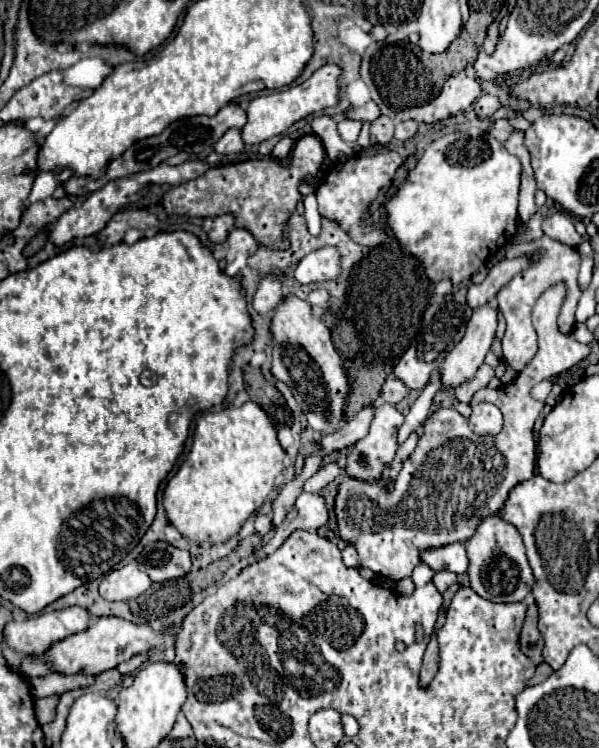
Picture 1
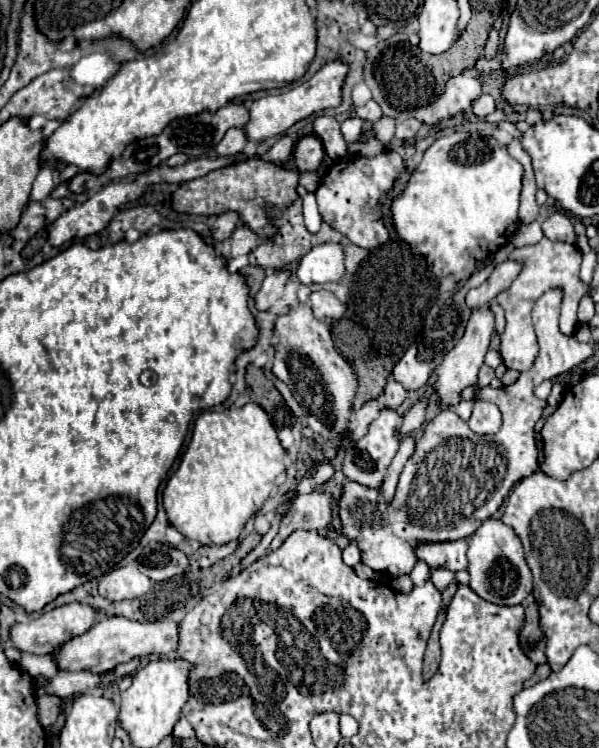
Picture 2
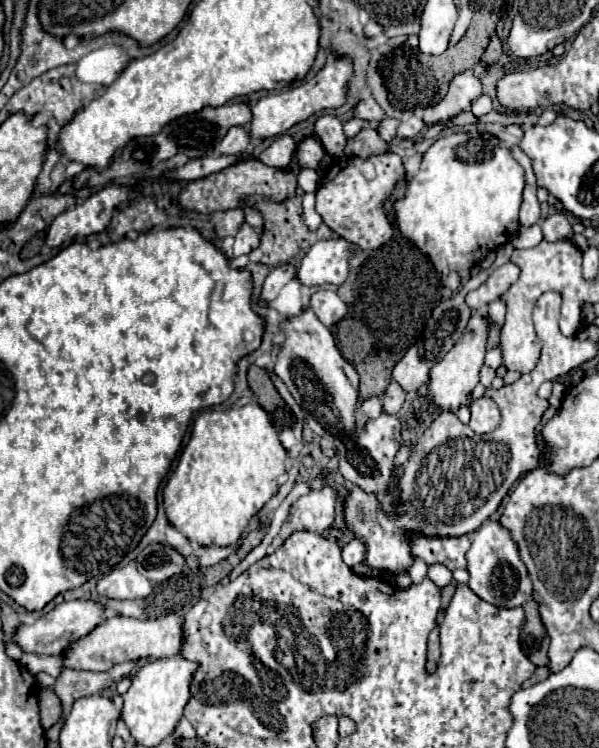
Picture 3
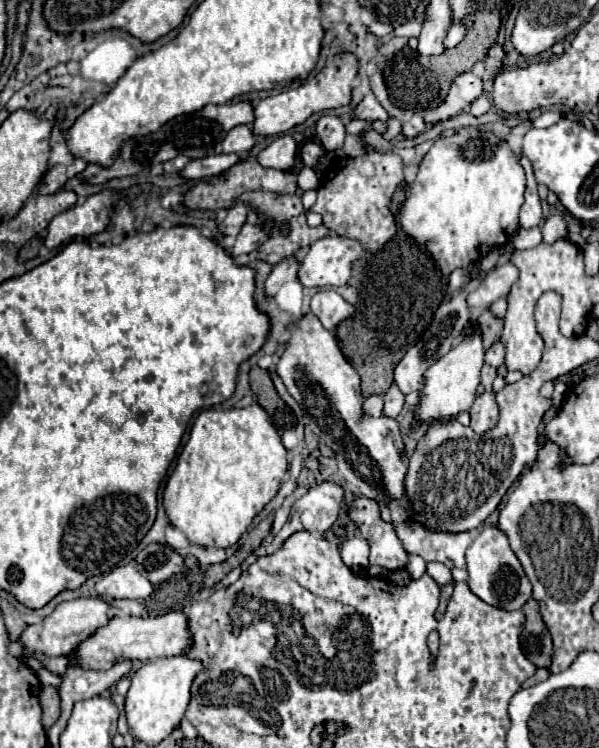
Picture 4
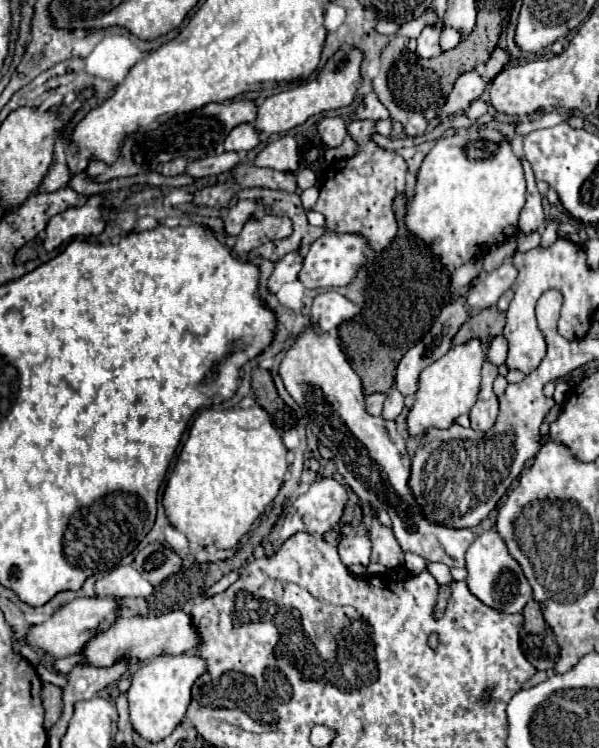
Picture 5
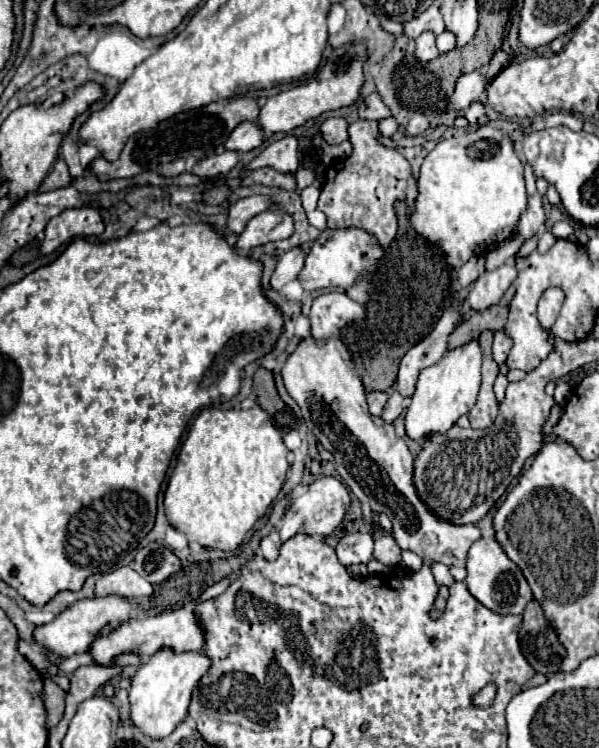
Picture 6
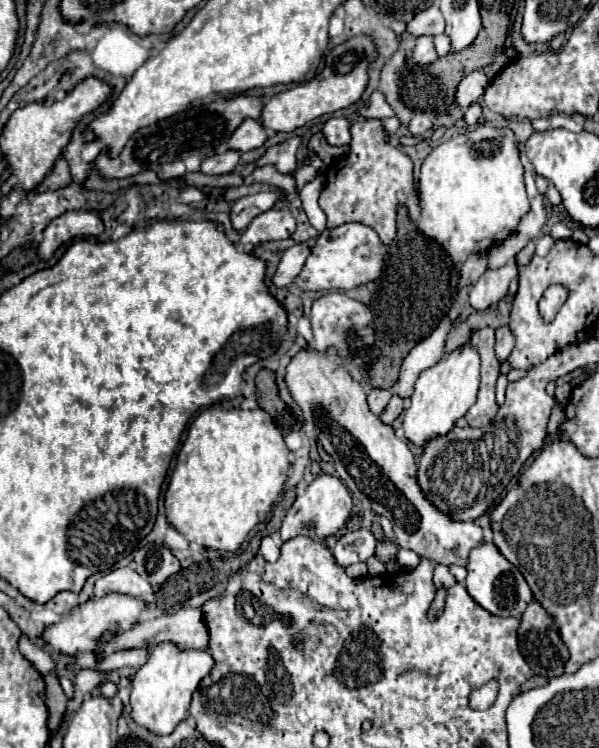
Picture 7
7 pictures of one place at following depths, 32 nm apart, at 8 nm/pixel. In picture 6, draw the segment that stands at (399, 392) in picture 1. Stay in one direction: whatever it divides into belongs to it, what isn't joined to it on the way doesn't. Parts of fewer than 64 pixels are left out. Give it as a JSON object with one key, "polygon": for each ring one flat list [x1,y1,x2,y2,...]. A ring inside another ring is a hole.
{"polygon":[[392,392,392,396,388,398,388,402,386,402,384,412,382,412,380,418,382,418,384,422,394,422,394,420,402,414,402,410,404,410,402,402,404,402,404,398,402,398,398,392]]}

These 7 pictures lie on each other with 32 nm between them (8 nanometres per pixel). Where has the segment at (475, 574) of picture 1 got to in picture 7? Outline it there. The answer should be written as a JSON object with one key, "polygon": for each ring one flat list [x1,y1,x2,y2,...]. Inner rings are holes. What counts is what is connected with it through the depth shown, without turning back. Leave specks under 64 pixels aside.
{"polygon":[[482,544,470,552,468,560,468,576,466,576,466,590,480,604,484,610,492,612,494,616,516,616,520,618,526,610,526,606,534,600,532,590,528,588,524,576,518,572,516,566,512,566,492,544]]}

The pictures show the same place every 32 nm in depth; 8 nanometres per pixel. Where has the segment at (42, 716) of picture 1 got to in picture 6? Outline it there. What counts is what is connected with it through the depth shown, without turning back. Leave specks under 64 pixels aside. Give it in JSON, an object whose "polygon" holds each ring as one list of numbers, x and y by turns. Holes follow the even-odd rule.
{"polygon":[[46,678,44,680,44,706,46,706,46,712,48,712,48,718,46,718,46,726,52,730,58,726,58,722,62,720,62,714,64,714,64,690,52,680,52,678]]}

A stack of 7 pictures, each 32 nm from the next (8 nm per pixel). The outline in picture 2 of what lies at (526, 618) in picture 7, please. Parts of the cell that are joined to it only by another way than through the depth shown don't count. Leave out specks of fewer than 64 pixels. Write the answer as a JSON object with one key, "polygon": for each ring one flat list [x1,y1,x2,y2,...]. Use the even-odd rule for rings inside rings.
{"polygon":[[534,600,524,602,526,608,526,624,520,632,520,646,524,654,534,664,546,664,546,636,540,628,540,616,538,616,538,604]]}

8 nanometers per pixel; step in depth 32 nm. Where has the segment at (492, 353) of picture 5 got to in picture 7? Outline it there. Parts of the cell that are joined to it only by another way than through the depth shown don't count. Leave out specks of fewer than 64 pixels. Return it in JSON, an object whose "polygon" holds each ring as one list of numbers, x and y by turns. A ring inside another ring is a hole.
{"polygon":[[502,326,496,330,496,358,504,362,514,348,514,336,508,326]]}

